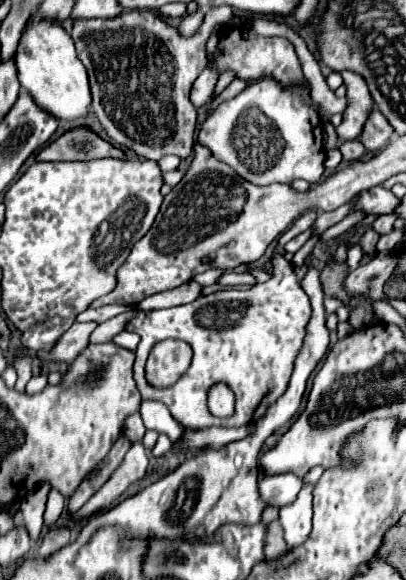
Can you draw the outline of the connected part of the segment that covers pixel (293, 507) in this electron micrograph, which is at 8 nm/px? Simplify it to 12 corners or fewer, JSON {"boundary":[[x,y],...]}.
{"boundary":[[312,488],[280,510],[288,548],[298,548],[312,530]]}

